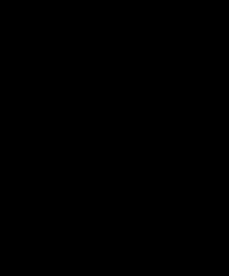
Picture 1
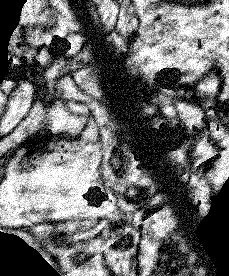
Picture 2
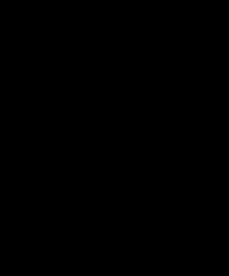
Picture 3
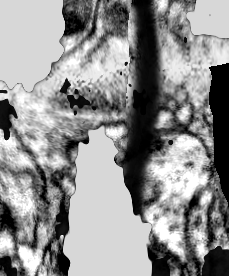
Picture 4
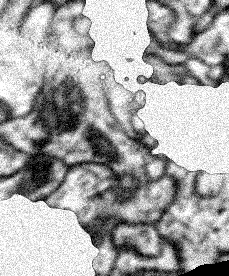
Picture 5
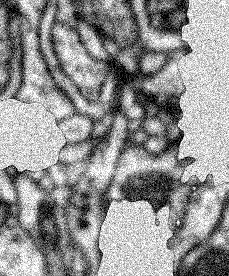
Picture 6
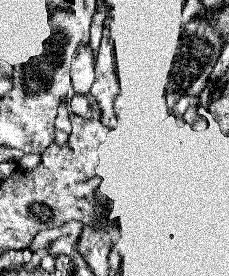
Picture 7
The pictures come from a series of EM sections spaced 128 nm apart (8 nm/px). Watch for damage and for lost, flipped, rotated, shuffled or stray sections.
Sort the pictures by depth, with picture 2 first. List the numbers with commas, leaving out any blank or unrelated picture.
2, 5, 4, 6, 7

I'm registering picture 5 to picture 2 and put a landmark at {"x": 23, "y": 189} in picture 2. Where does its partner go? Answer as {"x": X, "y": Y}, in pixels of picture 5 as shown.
{"x": 6, "y": 57}

